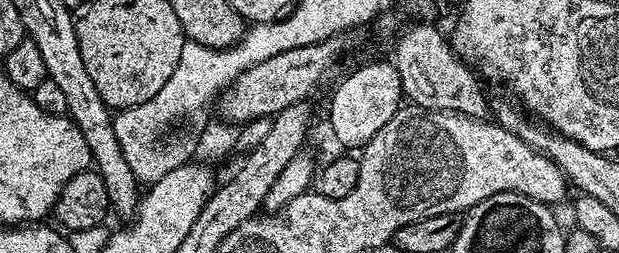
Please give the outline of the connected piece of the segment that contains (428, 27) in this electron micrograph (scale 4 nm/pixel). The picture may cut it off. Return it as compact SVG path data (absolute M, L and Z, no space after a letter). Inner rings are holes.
M417 21L409 27L401 35L401 40L397 43L397 56L391 59L394 67L399 73L399 81L404 98L408 100L414 107L425 107L428 111L450 111L456 115L465 115L469 119L484 120L485 115L490 114L491 103L485 100L485 93L481 89L481 83L478 72L472 66L462 62L456 54L454 54L450 40L441 36L441 31L429 21Z

